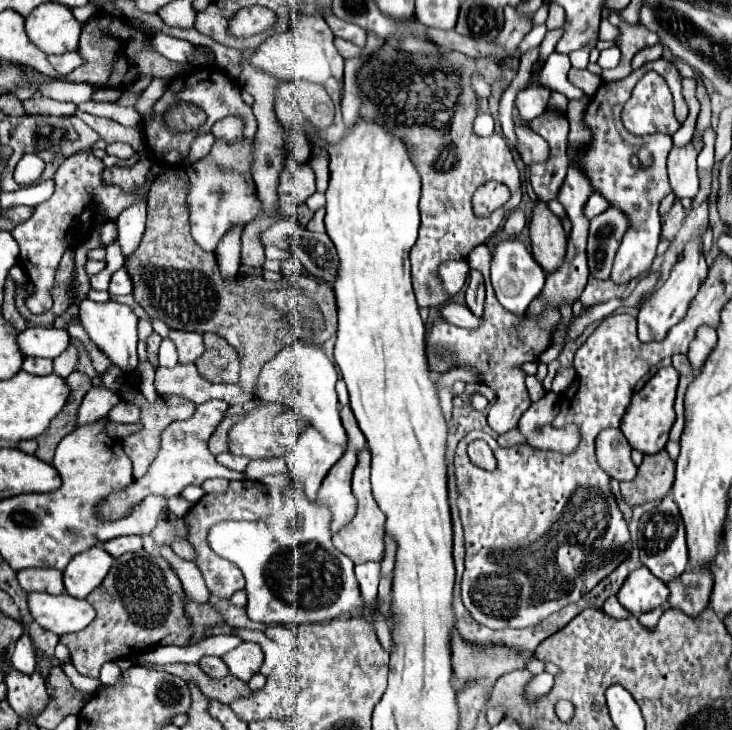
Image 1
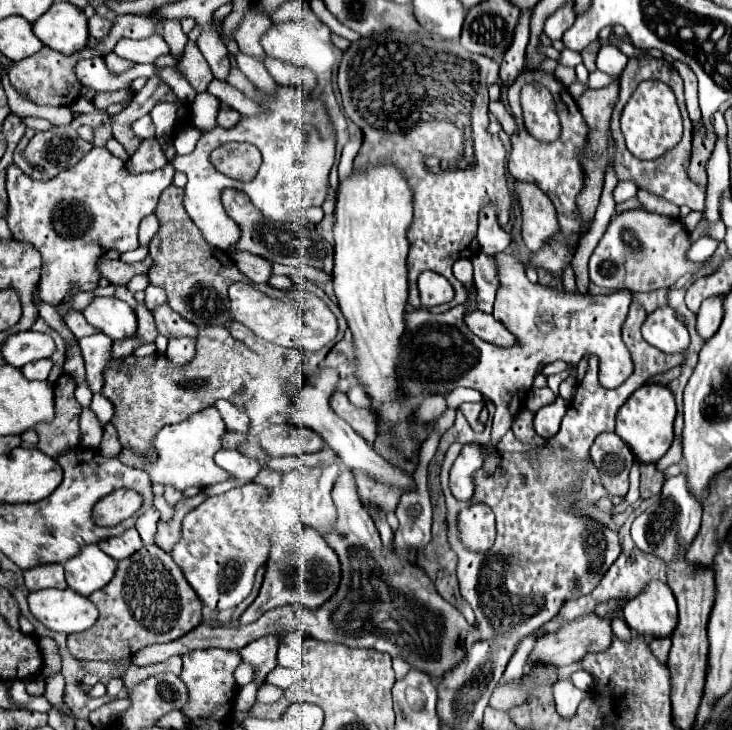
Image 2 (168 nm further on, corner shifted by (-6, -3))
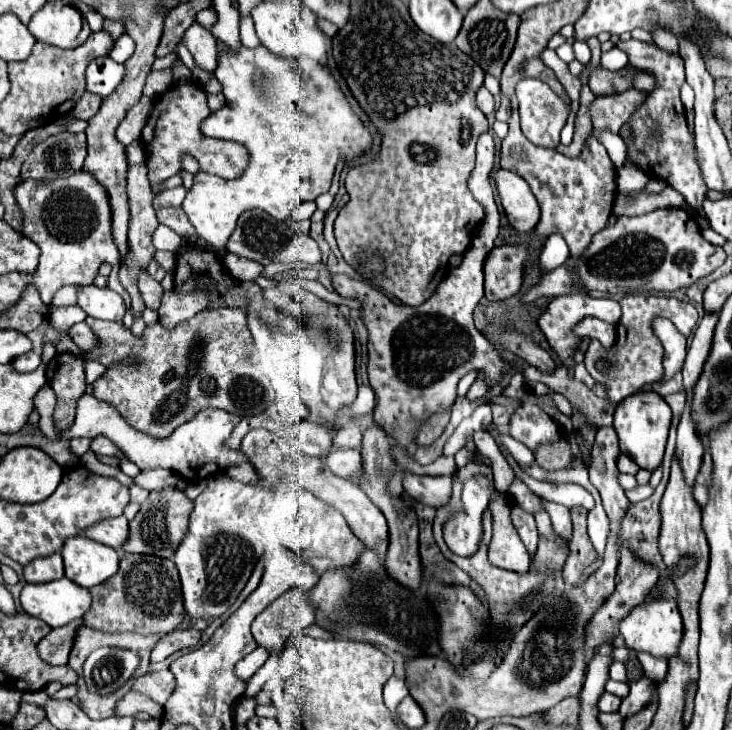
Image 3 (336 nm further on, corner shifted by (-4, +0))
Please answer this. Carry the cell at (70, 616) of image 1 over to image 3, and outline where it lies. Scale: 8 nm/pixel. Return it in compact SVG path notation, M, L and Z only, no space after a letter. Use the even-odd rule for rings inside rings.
M61 577L49 583L27 583L21 591L21 607L49 627L61 627L89 611L91 595L85 587Z

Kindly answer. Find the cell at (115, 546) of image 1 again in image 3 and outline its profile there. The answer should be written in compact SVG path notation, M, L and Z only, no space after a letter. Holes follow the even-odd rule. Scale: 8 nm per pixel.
M121 515L121 517L99 521L99 523L91 525L91 527L87 527L85 535L89 539L93 539L93 541L99 541L103 545L109 545L109 547L121 551L121 545L129 537L129 525L127 525L125 515Z

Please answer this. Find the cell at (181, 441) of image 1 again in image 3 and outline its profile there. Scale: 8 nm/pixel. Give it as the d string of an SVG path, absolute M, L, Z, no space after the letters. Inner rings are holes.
M45 384L34 397L34 407L39 409L39 415L41 415L39 429L45 433L47 439L51 439L51 441L53 439L67 439L67 441L71 441L75 437L95 439L97 435L105 435L113 443L117 443L139 469L165 467L165 469L177 471L187 481L195 481L195 479L205 479L213 473L219 473L219 471L223 471L231 465L239 465L239 463L247 461L247 457L243 457L241 451L231 451L223 443L231 435L233 427L241 421L239 415L229 413L229 411L203 409L189 423L177 427L175 433L171 433L167 439L153 439L153 437L133 429L131 425L127 425L127 421L123 421L121 413L113 405L107 405L105 401L97 401L93 395L83 395L79 399L79 405L77 405L77 421L69 429L57 431L57 427L53 422L53 409L56 402L56 396L48 384Z

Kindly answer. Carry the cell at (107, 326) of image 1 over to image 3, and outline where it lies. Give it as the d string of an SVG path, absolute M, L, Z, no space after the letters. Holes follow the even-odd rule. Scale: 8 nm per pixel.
M77 287L77 305L95 319L121 321L125 315L125 303L121 295L117 295L109 287Z

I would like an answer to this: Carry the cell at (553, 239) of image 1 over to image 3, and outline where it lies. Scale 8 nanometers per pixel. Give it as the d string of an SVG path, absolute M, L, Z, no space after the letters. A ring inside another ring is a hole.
M495 171L495 189L509 223L519 231L531 231L539 221L539 205L527 181L513 171Z

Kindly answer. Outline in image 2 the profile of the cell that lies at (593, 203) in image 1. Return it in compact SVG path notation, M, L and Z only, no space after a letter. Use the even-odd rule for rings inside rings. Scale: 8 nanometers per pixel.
M621 182L613 190L613 200L615 200L615 204L621 204L621 202L635 198L635 194L637 194L637 186L633 182Z

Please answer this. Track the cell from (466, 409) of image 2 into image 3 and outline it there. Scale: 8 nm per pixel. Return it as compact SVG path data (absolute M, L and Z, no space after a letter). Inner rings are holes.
M478 376L472 386L470 387L468 393L467 393L467 398L471 401L478 400L482 397L485 396L487 393L487 383L482 376Z

